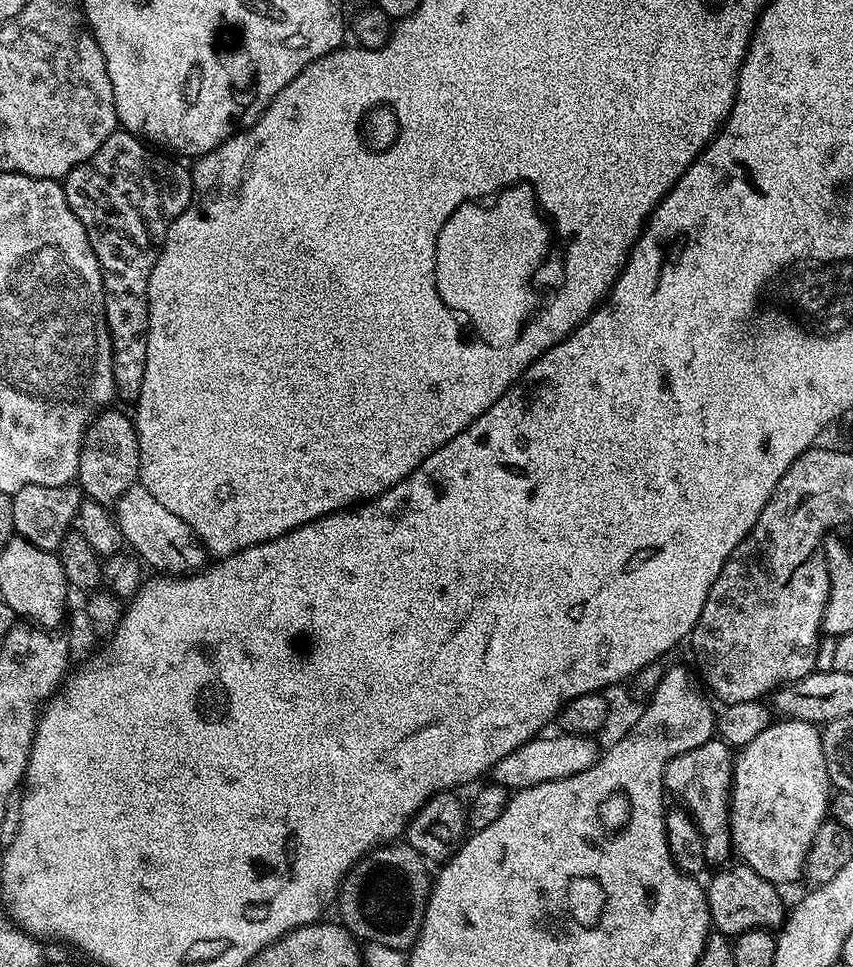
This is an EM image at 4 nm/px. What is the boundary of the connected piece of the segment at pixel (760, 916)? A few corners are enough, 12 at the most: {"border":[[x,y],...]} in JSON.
{"border":[[743,862],[706,884],[712,928],[735,938],[776,930],[786,905]]}

